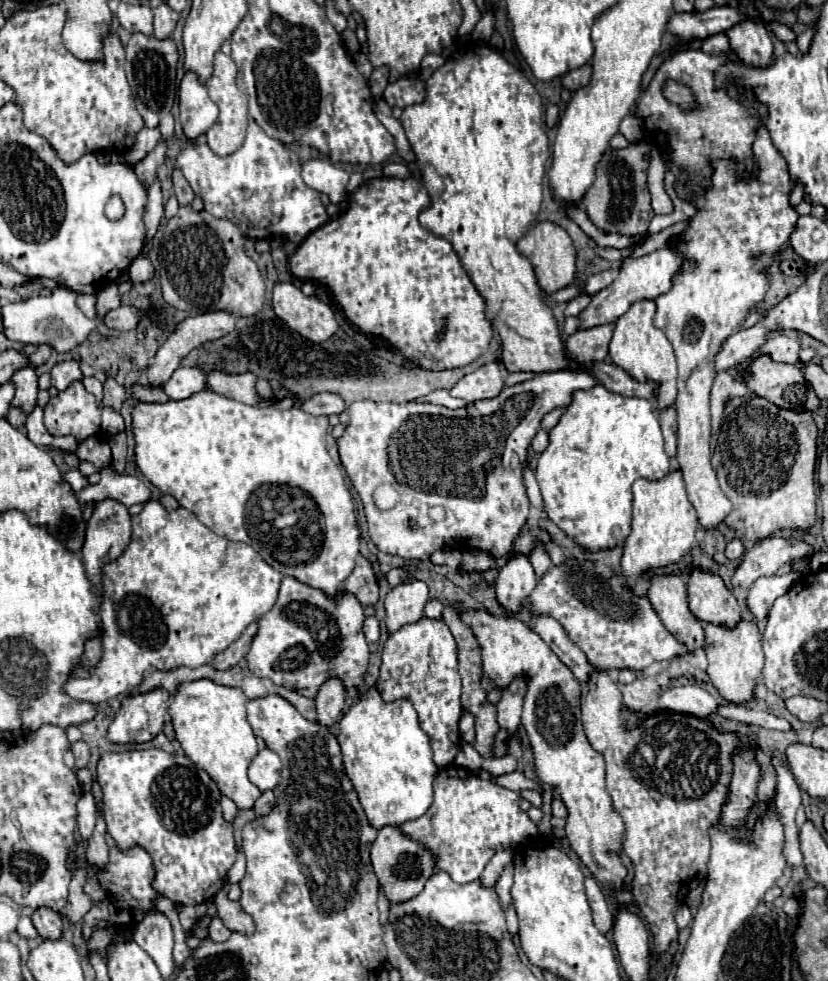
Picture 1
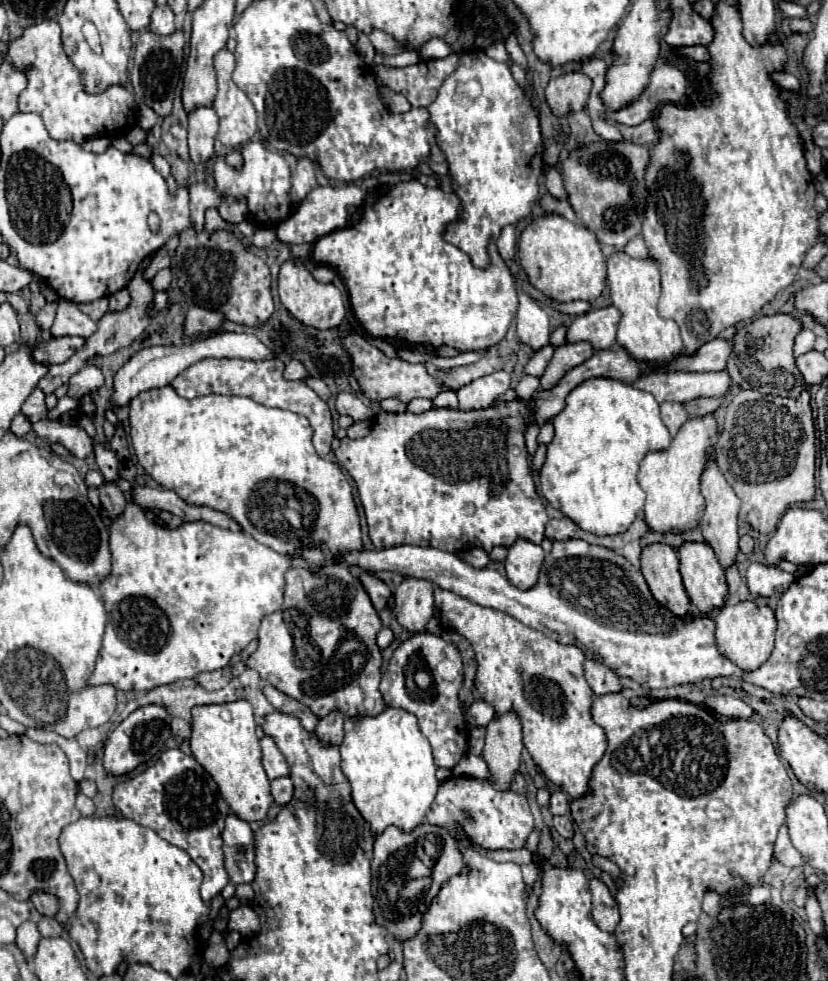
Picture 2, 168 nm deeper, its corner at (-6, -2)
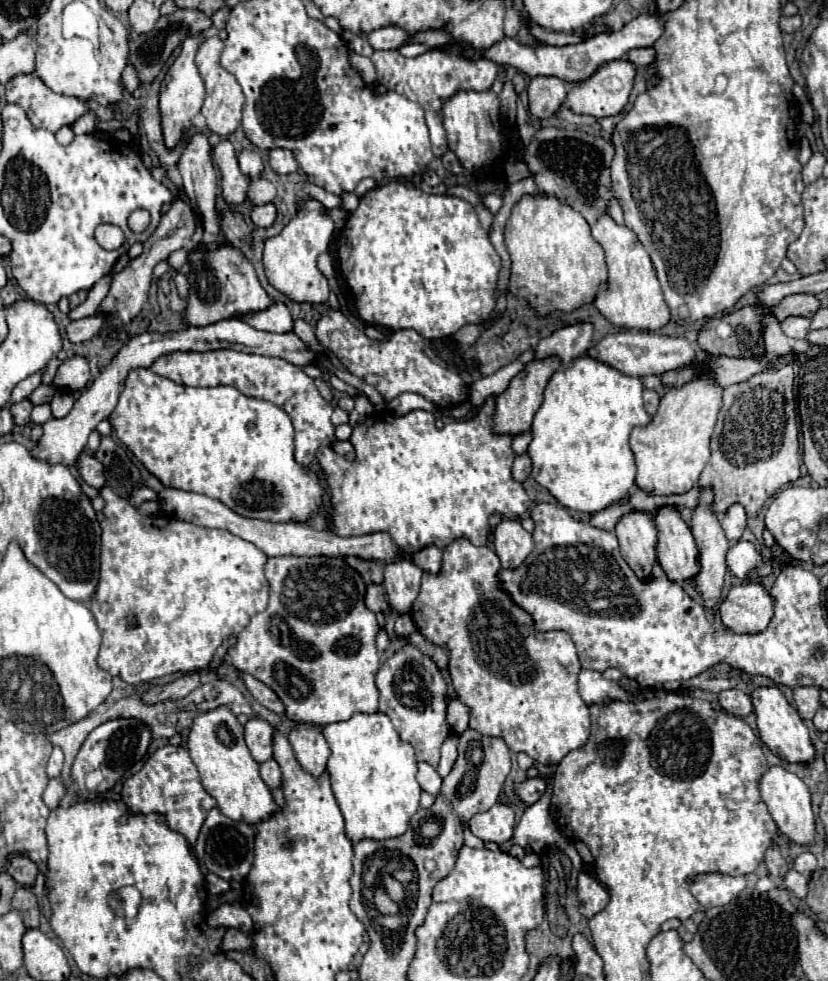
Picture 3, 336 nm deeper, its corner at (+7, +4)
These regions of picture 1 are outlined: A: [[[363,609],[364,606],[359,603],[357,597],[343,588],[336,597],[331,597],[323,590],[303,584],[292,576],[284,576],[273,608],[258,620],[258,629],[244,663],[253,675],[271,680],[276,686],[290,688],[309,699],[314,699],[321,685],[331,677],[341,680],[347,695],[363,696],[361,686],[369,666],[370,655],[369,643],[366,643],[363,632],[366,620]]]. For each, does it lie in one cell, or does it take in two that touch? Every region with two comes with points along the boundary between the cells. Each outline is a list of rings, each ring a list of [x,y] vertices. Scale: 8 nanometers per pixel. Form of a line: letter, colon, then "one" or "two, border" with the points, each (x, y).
A: one

